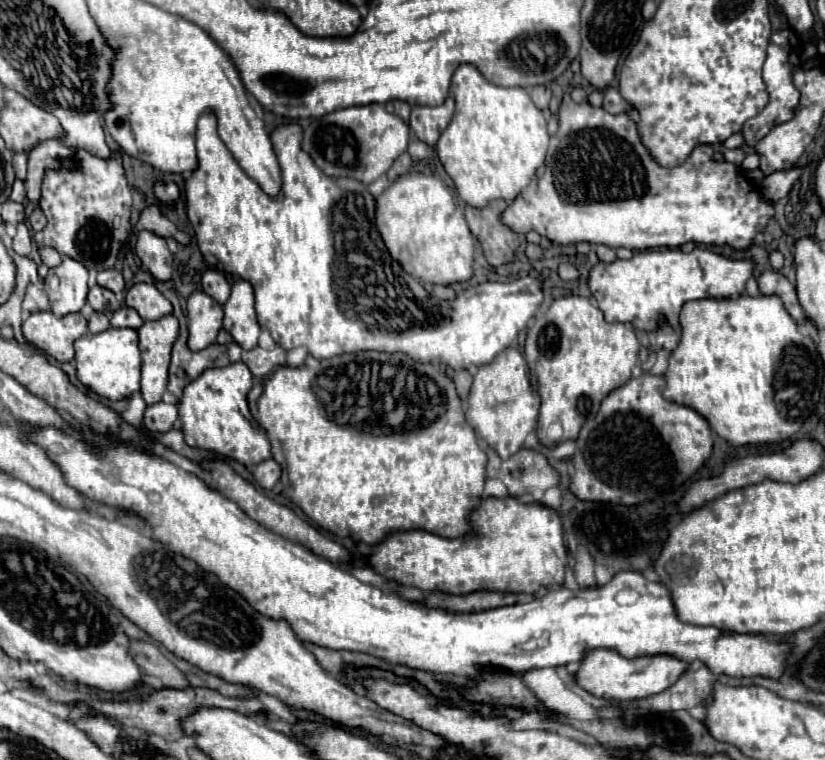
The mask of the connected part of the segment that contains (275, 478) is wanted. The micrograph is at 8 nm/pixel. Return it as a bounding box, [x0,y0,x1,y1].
[253,458,281,490]

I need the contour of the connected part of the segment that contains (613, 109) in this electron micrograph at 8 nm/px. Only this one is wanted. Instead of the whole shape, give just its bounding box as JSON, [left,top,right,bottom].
[603,88,633,114]

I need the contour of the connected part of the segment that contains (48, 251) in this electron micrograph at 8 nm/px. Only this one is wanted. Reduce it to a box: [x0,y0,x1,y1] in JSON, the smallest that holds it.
[39,248,61,268]

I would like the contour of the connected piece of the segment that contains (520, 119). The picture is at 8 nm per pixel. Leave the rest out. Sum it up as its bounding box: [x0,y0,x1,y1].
[437,64,549,208]

